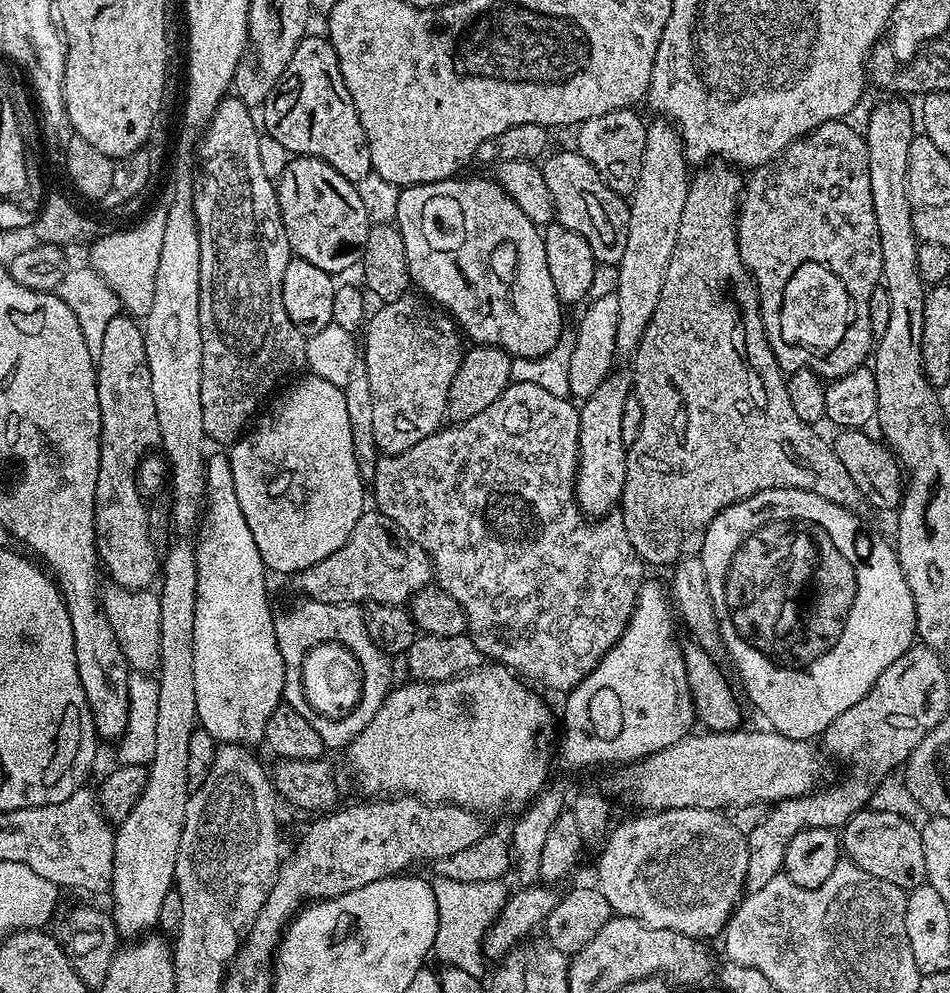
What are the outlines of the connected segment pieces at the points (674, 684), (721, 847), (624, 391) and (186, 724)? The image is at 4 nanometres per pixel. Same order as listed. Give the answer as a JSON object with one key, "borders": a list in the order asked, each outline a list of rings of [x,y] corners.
{"borders":[[[[652,578],[645,579],[644,583],[640,585],[640,593],[636,595],[636,605],[632,611],[630,622],[618,638],[618,642],[598,662],[598,666],[594,666],[594,670],[590,670],[590,674],[586,674],[586,678],[582,678],[582,682],[578,682],[578,686],[574,686],[572,691],[563,697],[564,737],[560,740],[560,764],[566,771],[572,772],[575,768],[582,767],[583,764],[596,764],[599,760],[604,764],[612,763],[612,766],[631,764],[633,760],[639,760],[641,756],[652,756],[658,750],[666,750],[666,746],[674,746],[674,742],[678,742],[682,737],[693,731],[696,711],[692,709],[692,699],[686,682],[684,653],[681,641],[676,641],[676,628],[678,629],[678,624],[674,619],[674,605],[665,585],[663,588],[656,580],[652,580]]],[[[665,808],[646,815],[649,816],[638,816],[609,831],[599,849],[595,887],[600,889],[606,902],[610,902],[615,915],[629,916],[646,926],[674,930],[687,936],[719,937],[745,895],[746,862],[750,862],[746,833],[715,808]]],[[[613,370],[600,386],[579,405],[578,418],[578,466],[576,467],[576,505],[588,518],[599,518],[608,515],[619,505],[620,495],[626,486],[626,462],[628,449],[622,442],[622,410],[626,398],[633,395],[631,371]]],[[[180,540],[169,550],[165,560],[163,557],[162,571],[158,576],[162,630],[154,758],[147,765],[148,781],[138,802],[134,802],[134,810],[126,814],[114,832],[110,915],[120,938],[139,938],[151,933],[159,925],[162,902],[166,902],[166,894],[173,891],[176,882],[178,842],[182,842],[186,802],[190,795],[186,761],[190,734],[198,726],[194,702],[194,602],[197,586],[196,549],[191,543]]]]}

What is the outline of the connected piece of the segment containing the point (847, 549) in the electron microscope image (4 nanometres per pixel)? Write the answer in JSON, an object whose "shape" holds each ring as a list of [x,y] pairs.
{"shape":[[[771,488],[758,494],[748,496],[737,504],[726,506],[708,523],[704,541],[699,550],[702,567],[706,569],[706,586],[710,586],[710,602],[714,604],[714,614],[718,618],[718,630],[724,643],[724,652],[732,655],[736,663],[736,672],[740,675],[740,684],[748,695],[748,700],[769,720],[771,731],[781,732],[786,738],[811,741],[823,737],[826,726],[842,714],[842,710],[850,710],[854,702],[866,698],[870,686],[878,682],[878,674],[890,666],[890,662],[898,662],[902,654],[912,647],[917,639],[916,615],[914,614],[914,598],[910,594],[910,586],[906,586],[906,578],[902,574],[902,566],[896,557],[895,547],[888,544],[880,536],[868,537],[860,529],[856,514],[842,508],[826,498],[818,498],[818,494],[810,494],[797,488]]]}

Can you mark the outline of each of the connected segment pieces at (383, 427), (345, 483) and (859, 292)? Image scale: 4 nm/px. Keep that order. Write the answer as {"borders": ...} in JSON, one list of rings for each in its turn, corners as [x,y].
{"borders":[[[[414,296],[381,303],[380,309],[367,317],[364,340],[362,336],[362,359],[370,378],[370,395],[374,397],[374,442],[381,453],[389,456],[410,450],[422,438],[440,431],[448,415],[450,386],[466,351],[465,345],[460,345],[462,336],[456,321],[443,308],[424,298],[415,300]]],[[[311,374],[300,378],[276,401],[271,401],[272,409],[255,421],[256,429],[254,424],[251,430],[245,431],[227,453],[230,470],[234,470],[234,490],[238,490],[242,515],[250,526],[250,534],[254,534],[258,554],[262,554],[269,573],[295,574],[314,566],[314,562],[330,558],[330,554],[350,538],[358,518],[366,510],[366,484],[358,474],[358,462],[354,462],[344,389]]],[[[843,119],[831,120],[818,126],[800,140],[796,140],[782,154],[778,154],[761,168],[751,169],[740,197],[740,210],[736,218],[736,237],[740,247],[742,262],[752,273],[756,289],[760,295],[760,313],[770,346],[776,355],[776,361],[785,373],[791,374],[799,369],[810,369],[821,379],[833,380],[845,376],[850,370],[861,367],[867,360],[867,354],[873,351],[874,335],[870,320],[870,294],[882,280],[882,238],[878,238],[878,218],[874,218],[874,194],[870,194],[870,162],[868,147],[863,135],[857,132],[851,123]]]]}

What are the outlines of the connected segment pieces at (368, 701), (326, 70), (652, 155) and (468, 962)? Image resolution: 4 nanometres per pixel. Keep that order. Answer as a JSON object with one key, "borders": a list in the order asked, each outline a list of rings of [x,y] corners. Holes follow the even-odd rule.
{"borders":[[[[309,599],[300,603],[304,604],[282,613],[281,616],[279,613],[275,617],[278,650],[282,650],[282,662],[286,666],[283,703],[289,704],[298,714],[302,714],[302,718],[306,718],[306,722],[310,722],[310,726],[314,726],[314,730],[318,730],[325,746],[329,749],[343,749],[367,726],[370,718],[374,718],[374,714],[378,714],[382,702],[388,697],[394,684],[392,668],[388,665],[391,663],[389,657],[385,656],[382,650],[378,650],[378,646],[374,646],[374,642],[370,642],[370,634],[366,634],[364,613],[357,605],[331,604]],[[324,637],[335,637],[336,640],[345,640],[348,644],[352,644],[352,648],[356,648],[356,656],[360,656],[360,660],[363,660],[364,671],[367,673],[364,699],[361,700],[356,712],[348,720],[341,721],[340,724],[332,724],[329,720],[324,720],[323,717],[312,713],[311,708],[308,708],[303,697],[300,696],[300,676],[296,676],[296,672],[302,670],[300,668],[300,652],[304,652],[304,648],[308,648],[308,644],[312,644],[312,640],[324,640]]],[[[305,36],[298,50],[294,50],[290,66],[286,66],[276,89],[262,105],[262,128],[293,157],[318,158],[334,166],[342,178],[359,185],[360,180],[373,175],[370,146],[358,122],[358,110],[354,110],[350,90],[346,90],[346,82],[338,66],[338,54],[334,54],[331,40],[320,36]]],[[[656,123],[660,124],[648,124],[642,174],[628,205],[630,230],[626,234],[626,251],[615,269],[614,293],[619,305],[616,350],[620,354],[635,353],[642,342],[642,334],[646,334],[654,306],[658,306],[662,278],[666,274],[670,254],[674,254],[678,226],[682,222],[682,206],[686,206],[690,183],[690,165],[684,157],[684,143],[680,141],[679,132],[671,123]]],[[[435,877],[432,882],[435,901],[438,903],[438,931],[435,935],[433,955],[437,956],[440,964],[466,972],[471,977],[483,977],[486,961],[483,954],[483,940],[488,928],[504,909],[505,902],[510,895],[504,882],[500,880],[479,880],[478,882],[457,882],[454,879]]]]}

